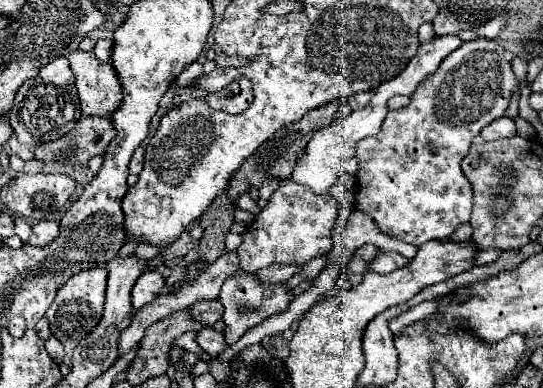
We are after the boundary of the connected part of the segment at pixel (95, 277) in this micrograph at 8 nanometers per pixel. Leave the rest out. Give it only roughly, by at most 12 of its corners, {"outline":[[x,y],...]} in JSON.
{"outline":[[106,268],[68,278],[46,310],[52,334],[72,350],[102,318]]}

